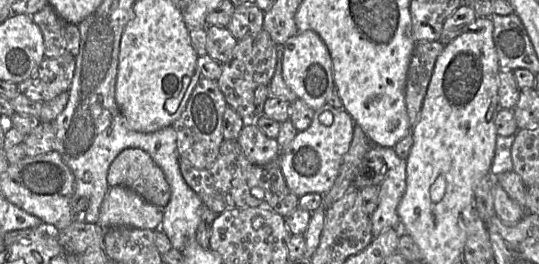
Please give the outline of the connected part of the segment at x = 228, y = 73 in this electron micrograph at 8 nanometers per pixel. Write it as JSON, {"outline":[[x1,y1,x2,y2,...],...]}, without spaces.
{"outline":[[261,30,255,35,238,40,230,58,222,65,222,72,217,80,226,103,243,119,244,125,255,125,254,92,260,85,268,86,276,69,277,44,268,32]]}

